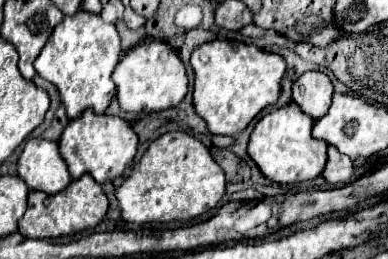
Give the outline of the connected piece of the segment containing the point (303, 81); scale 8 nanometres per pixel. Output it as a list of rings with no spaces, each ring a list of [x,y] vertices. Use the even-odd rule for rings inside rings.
[[[306,72],[292,86],[294,102],[314,120],[322,118],[328,112],[332,94],[332,82],[324,72]]]

